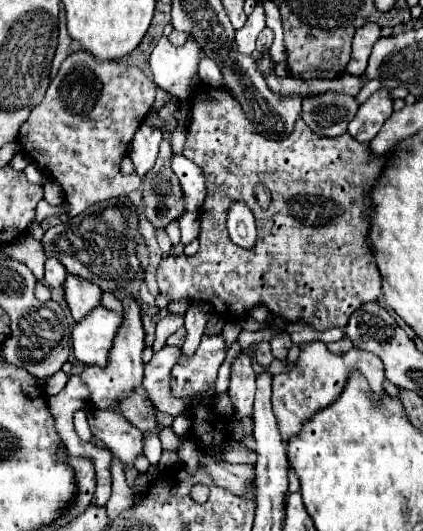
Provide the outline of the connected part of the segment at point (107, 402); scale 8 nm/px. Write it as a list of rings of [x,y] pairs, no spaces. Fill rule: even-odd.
[[[121,295],[121,303],[123,303],[123,323],[113,339],[111,351],[109,351],[109,359],[105,367],[99,365],[91,365],[81,373],[81,379],[87,383],[89,391],[91,391],[91,399],[89,405],[93,409],[115,409],[119,399],[131,391],[135,391],[141,385],[143,379],[143,361],[141,361],[141,353],[143,353],[143,323],[141,323],[141,307],[139,303],[129,297],[129,295]]]

